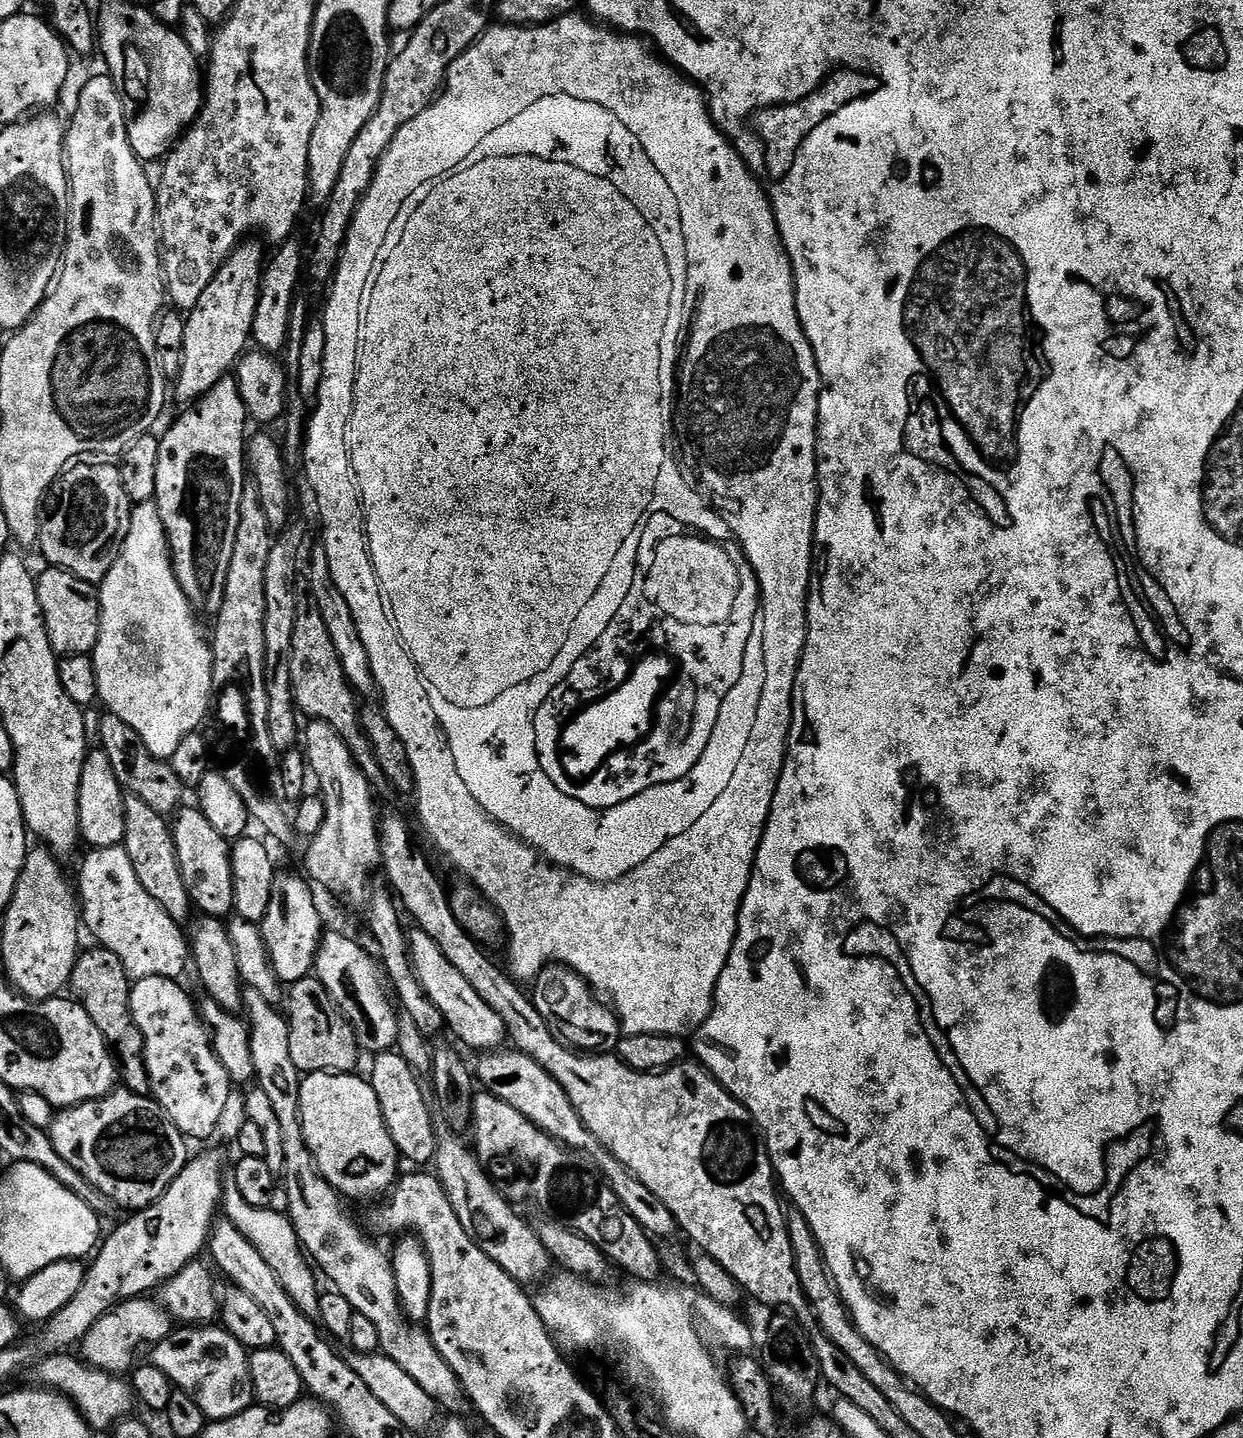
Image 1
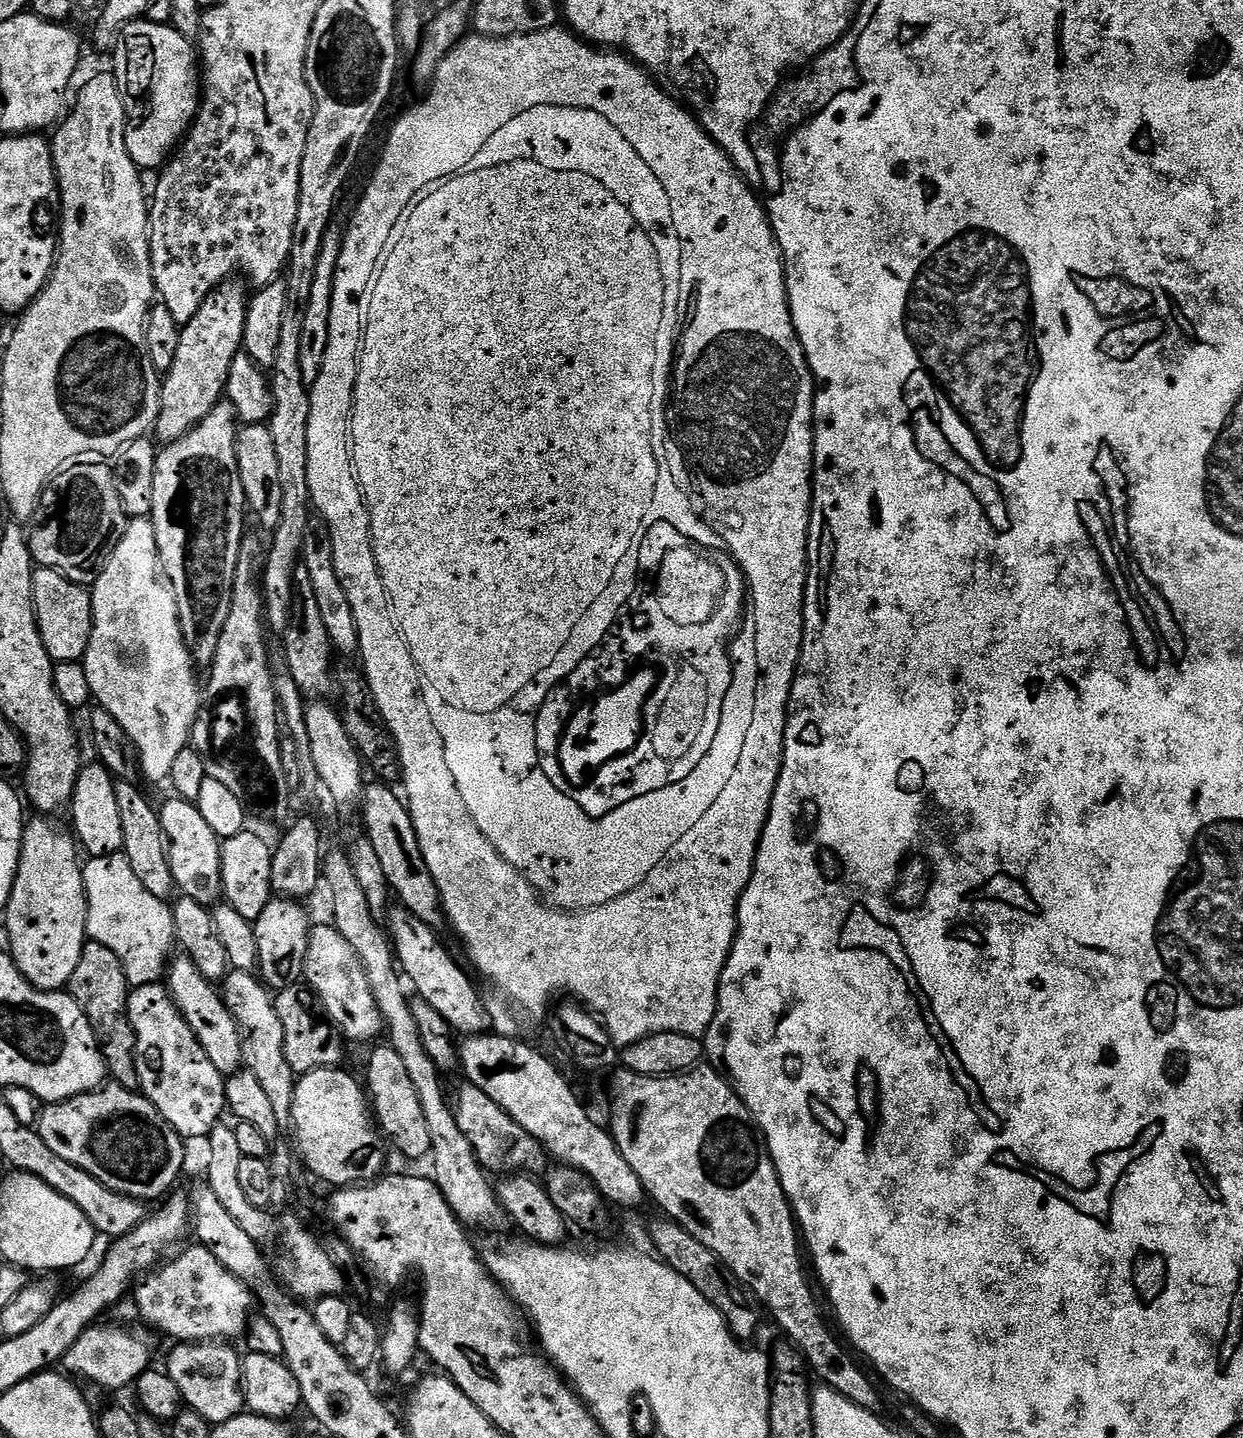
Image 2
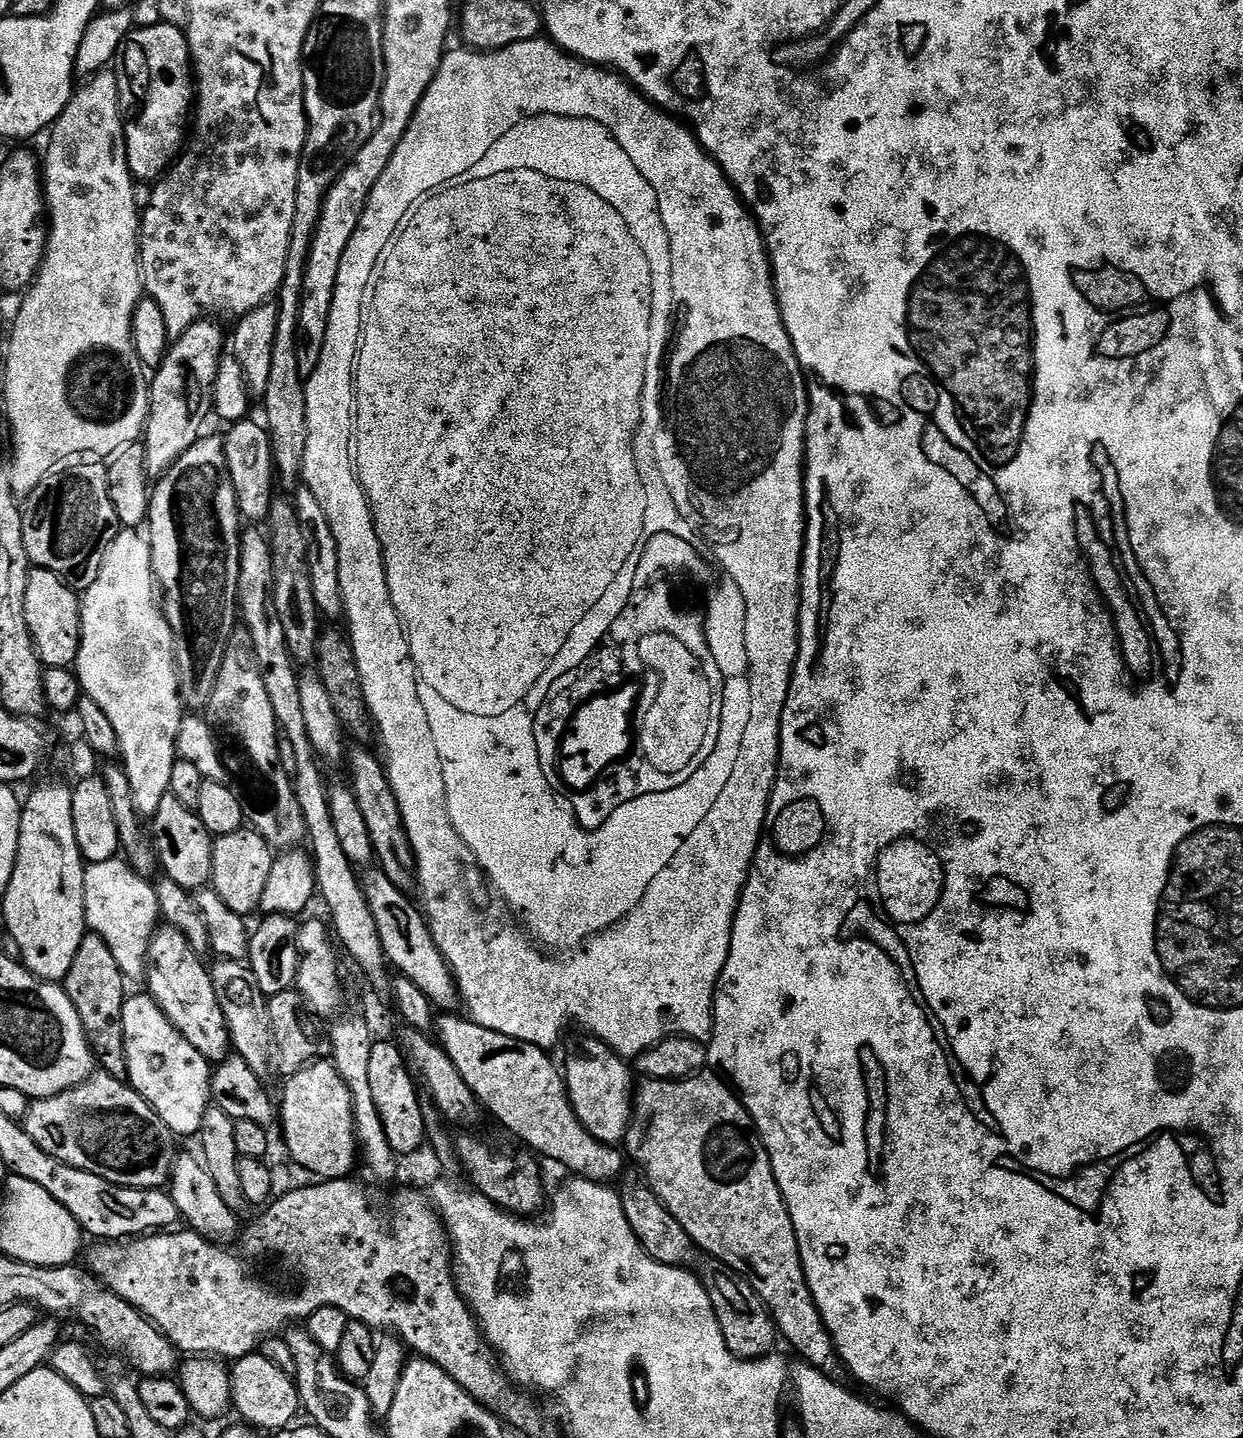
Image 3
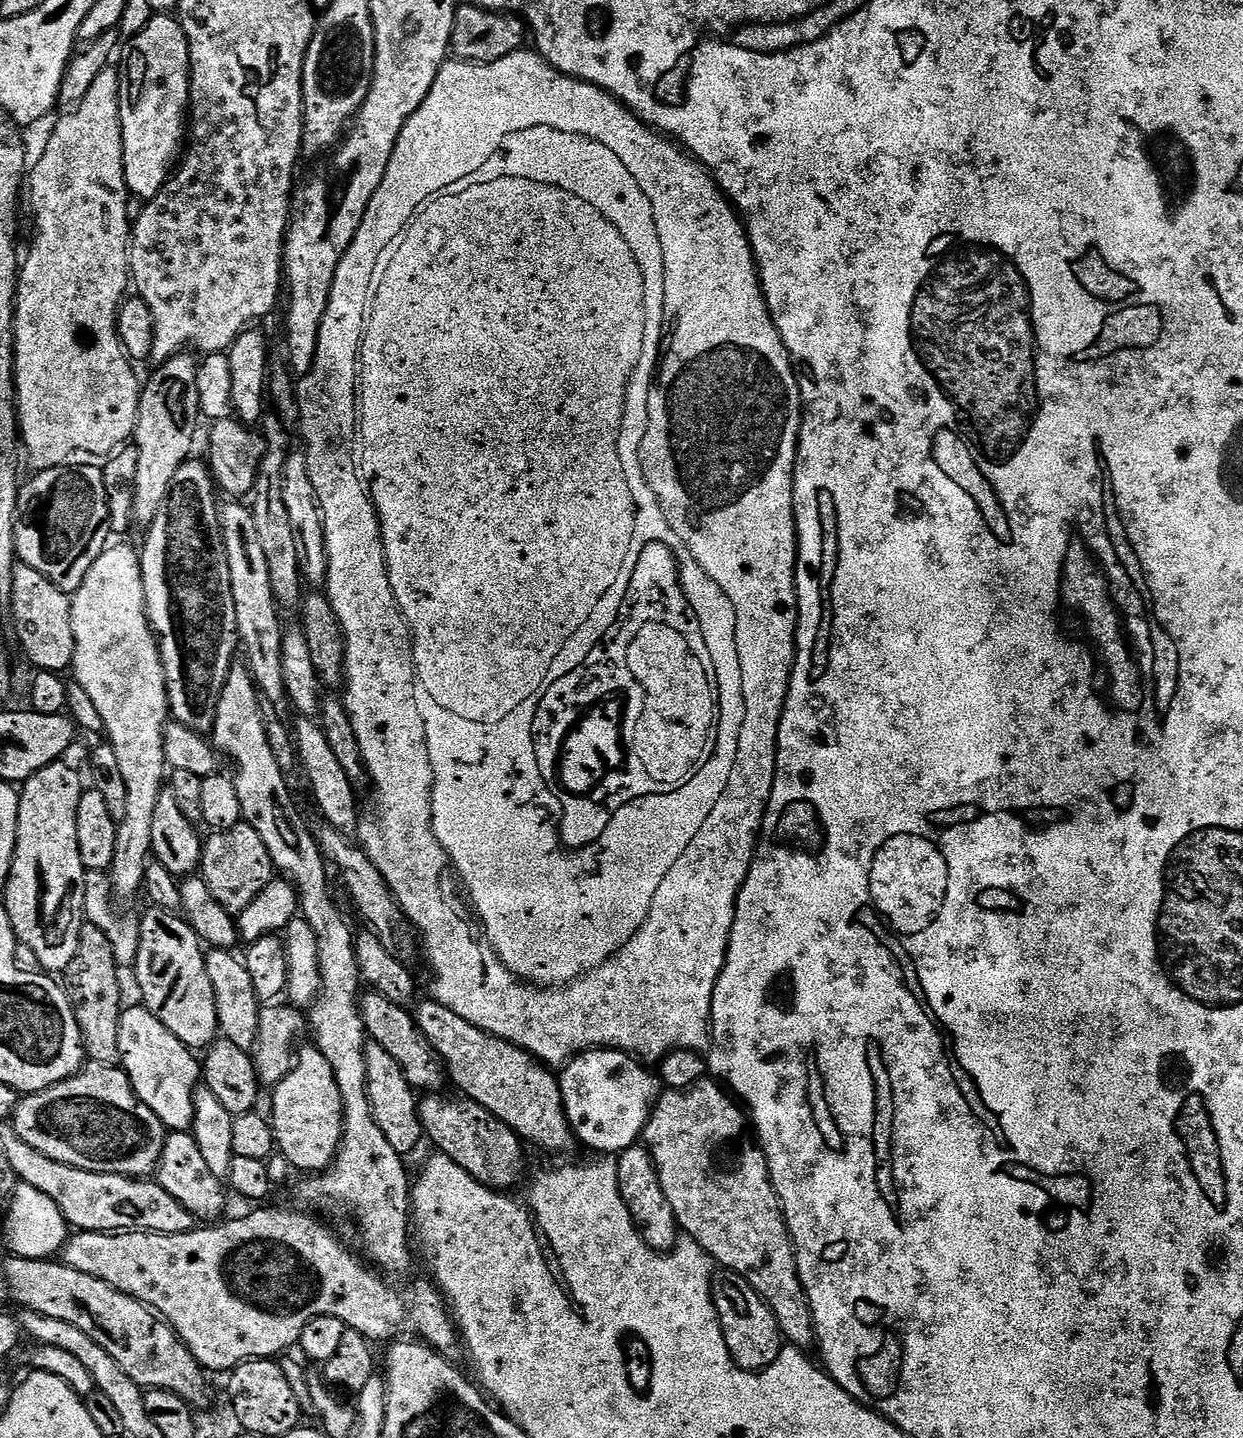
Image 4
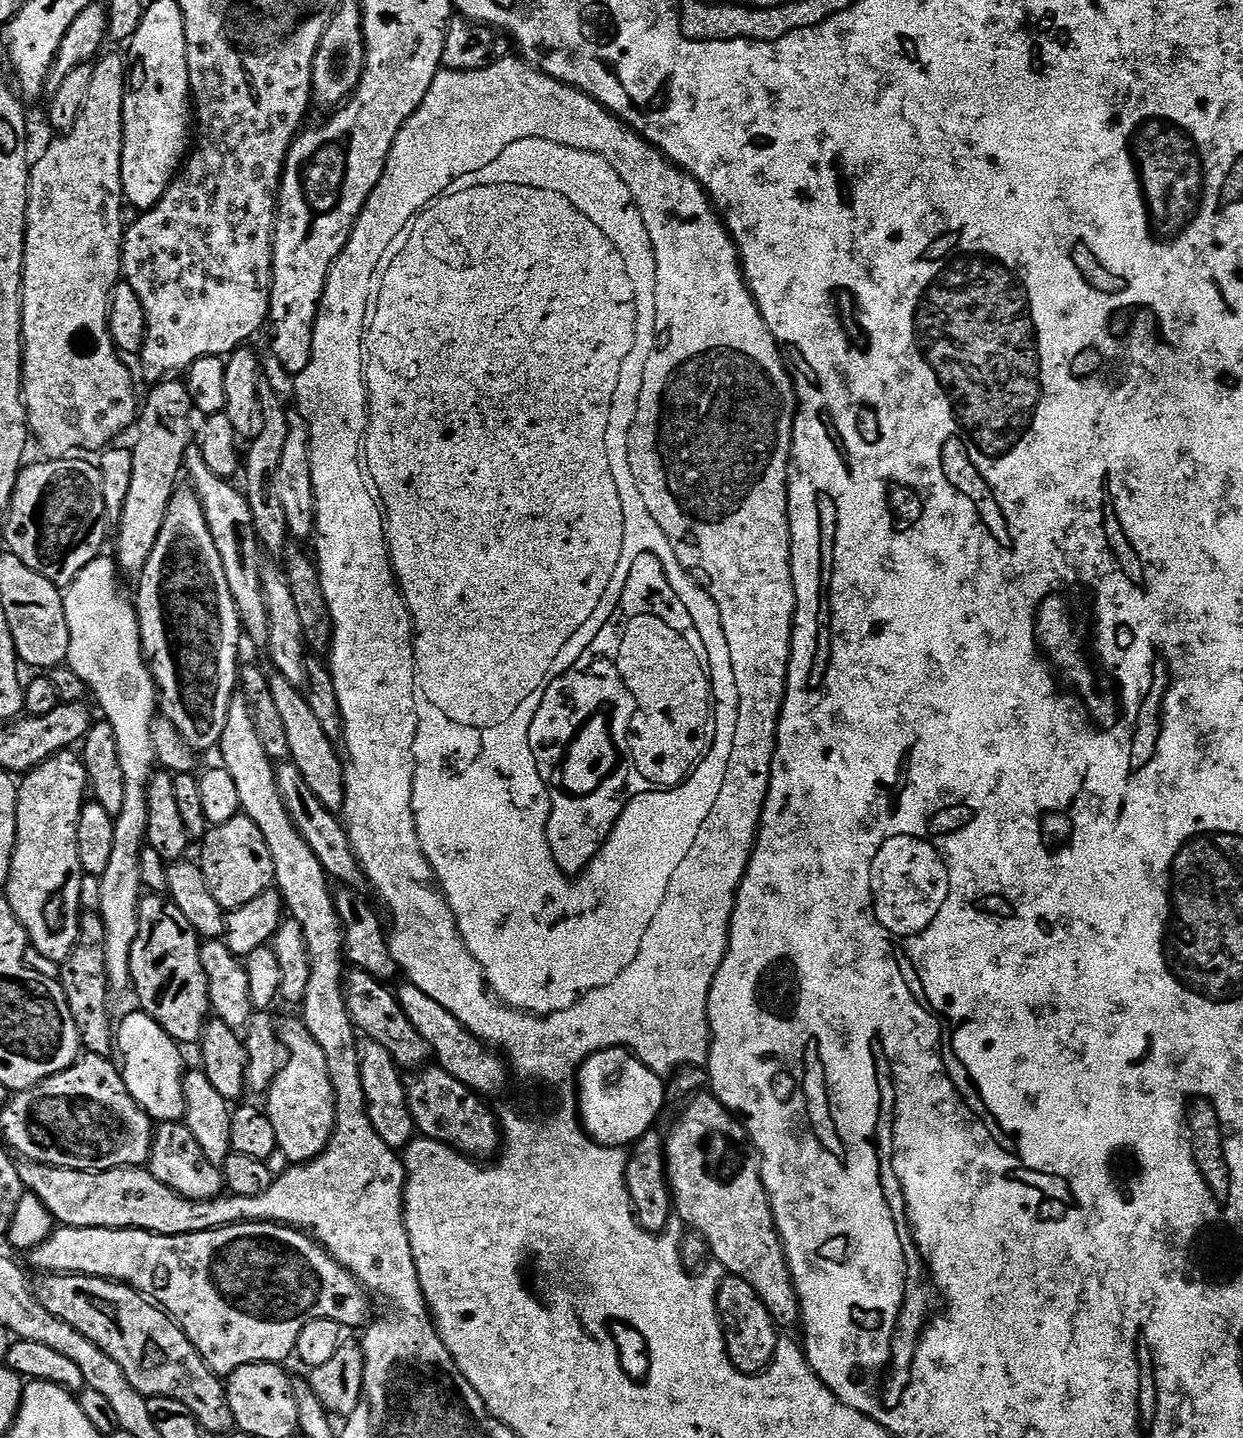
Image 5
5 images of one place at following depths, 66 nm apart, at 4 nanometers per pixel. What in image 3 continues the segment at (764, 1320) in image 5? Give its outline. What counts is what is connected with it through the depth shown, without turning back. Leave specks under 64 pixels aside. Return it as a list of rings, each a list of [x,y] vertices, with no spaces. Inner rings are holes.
[[[721,1265],[714,1276],[714,1286],[709,1289],[711,1302],[715,1307],[715,1316],[726,1338],[727,1348],[740,1359],[759,1360],[771,1355],[778,1333],[771,1313],[757,1296],[747,1279],[740,1276],[730,1267]]]

